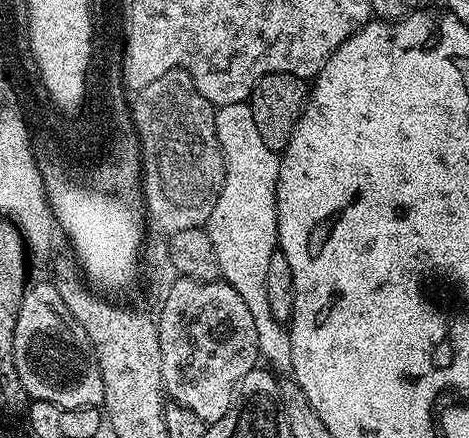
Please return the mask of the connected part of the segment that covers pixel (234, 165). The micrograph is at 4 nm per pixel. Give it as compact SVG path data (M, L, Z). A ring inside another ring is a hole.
M247 102L225 104L216 109L215 135L223 153L225 176L223 187L217 196L217 204L205 223L205 229L213 244L222 281L237 288L249 312L253 312L253 324L257 324L257 344L262 361L272 371L280 375L290 375L293 364L291 336L288 327L278 322L273 312L269 312L269 296L265 293L269 260L277 252L279 244L275 193L279 179L280 155L265 148Z

